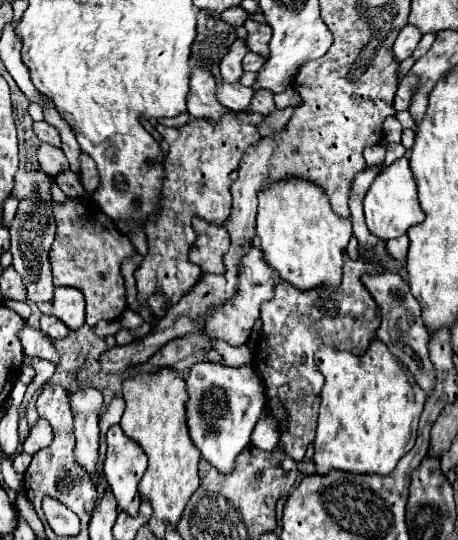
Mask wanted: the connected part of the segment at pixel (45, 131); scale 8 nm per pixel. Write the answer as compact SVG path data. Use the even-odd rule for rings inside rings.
M39 121L33 125L35 127L35 135L43 141L43 143L53 143L55 147L61 147L61 135L45 121Z

